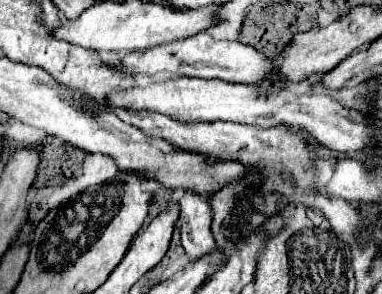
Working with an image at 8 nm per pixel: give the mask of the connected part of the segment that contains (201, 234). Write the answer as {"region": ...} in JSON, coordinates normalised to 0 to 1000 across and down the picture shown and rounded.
{"region":[[[471,656],[471,786],[476,786],[476,840],[497,888],[513,888],[534,867],[565,854],[565,827],[555,820],[550,759],[555,718],[545,711],[545,684],[508,656]]]}

